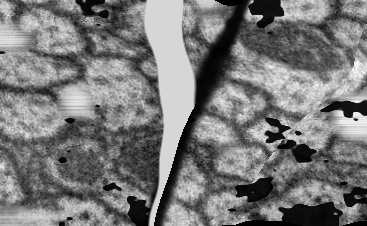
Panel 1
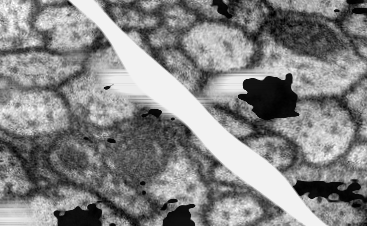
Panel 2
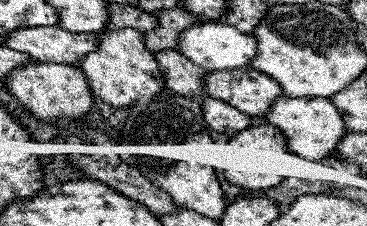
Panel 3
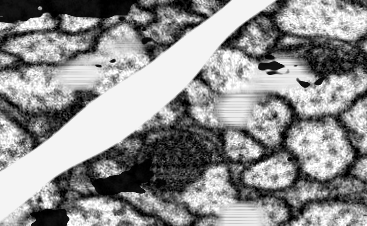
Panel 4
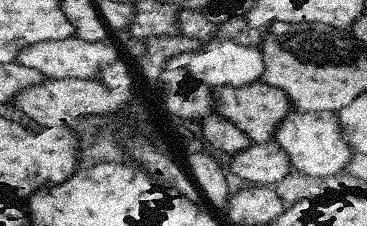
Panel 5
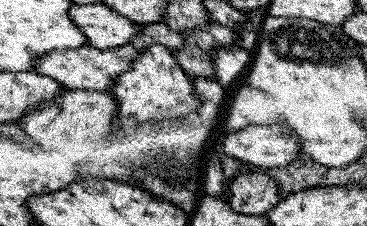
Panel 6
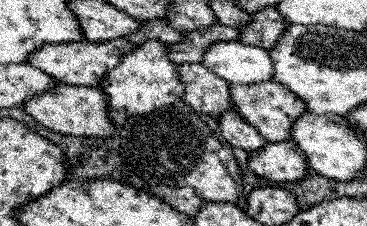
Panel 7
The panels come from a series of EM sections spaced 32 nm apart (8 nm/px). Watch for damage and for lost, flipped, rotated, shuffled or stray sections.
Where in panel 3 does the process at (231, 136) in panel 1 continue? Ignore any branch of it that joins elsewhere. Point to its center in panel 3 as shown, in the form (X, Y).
(222, 116)

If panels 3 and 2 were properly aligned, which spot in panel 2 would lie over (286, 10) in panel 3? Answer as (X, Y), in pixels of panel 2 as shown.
(290, 19)

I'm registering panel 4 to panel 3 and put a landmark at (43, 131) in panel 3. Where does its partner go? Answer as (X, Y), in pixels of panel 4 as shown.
(29, 122)

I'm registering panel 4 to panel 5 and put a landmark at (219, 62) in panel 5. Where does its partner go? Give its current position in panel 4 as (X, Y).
(234, 73)

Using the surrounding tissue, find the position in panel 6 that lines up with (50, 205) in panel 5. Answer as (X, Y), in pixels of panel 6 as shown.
(46, 206)

